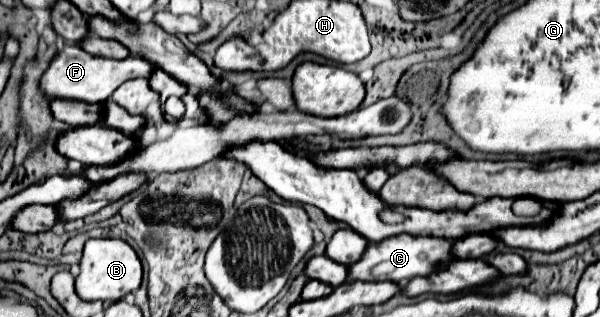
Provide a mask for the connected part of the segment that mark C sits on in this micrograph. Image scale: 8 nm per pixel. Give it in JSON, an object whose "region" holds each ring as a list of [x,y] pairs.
{"region":[[[400,234],[378,244],[368,244],[364,256],[348,268],[348,274],[352,280],[390,280],[404,286],[408,280],[412,280],[412,276],[428,276],[428,272],[436,272],[436,268],[448,260],[454,260],[452,240]]]}

